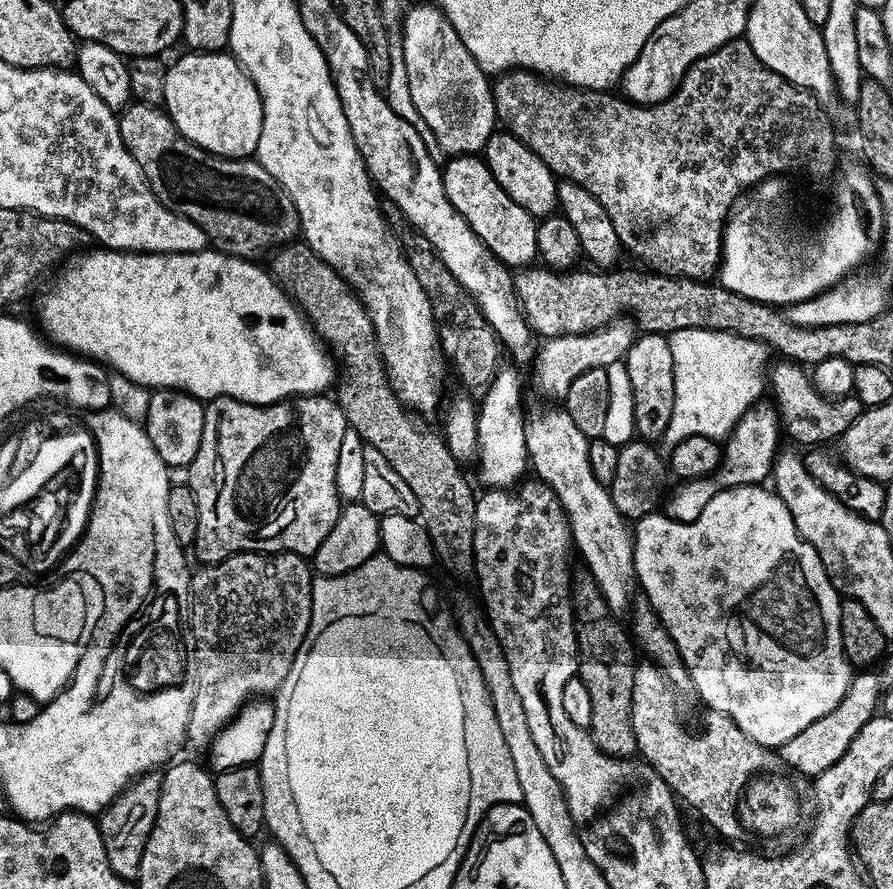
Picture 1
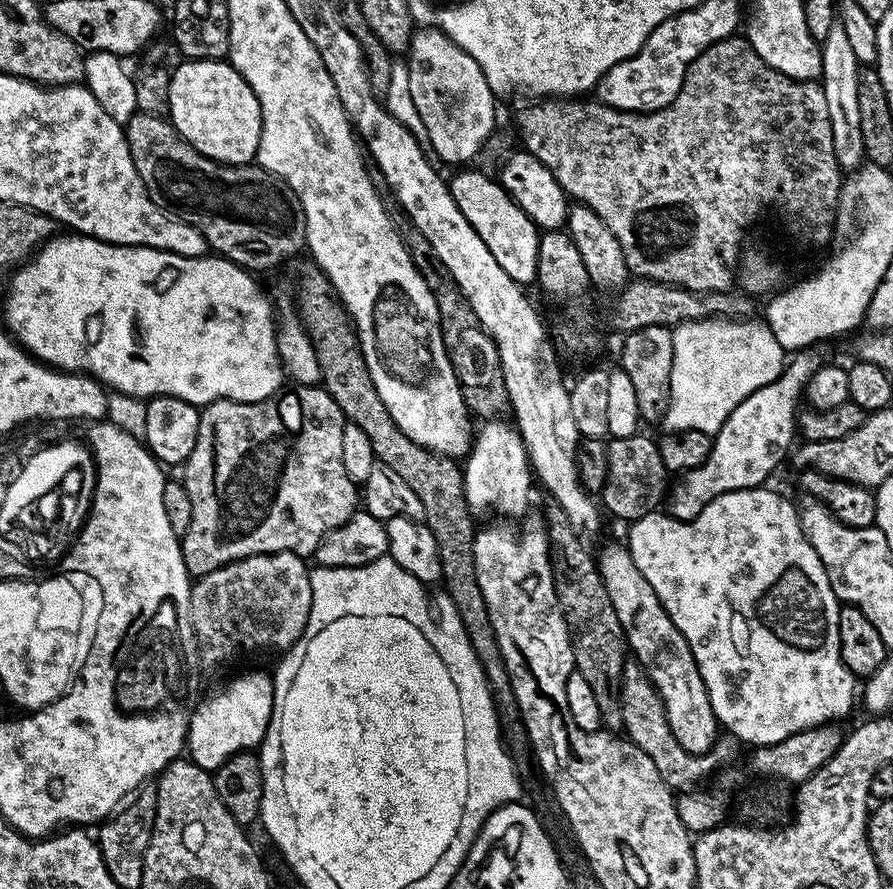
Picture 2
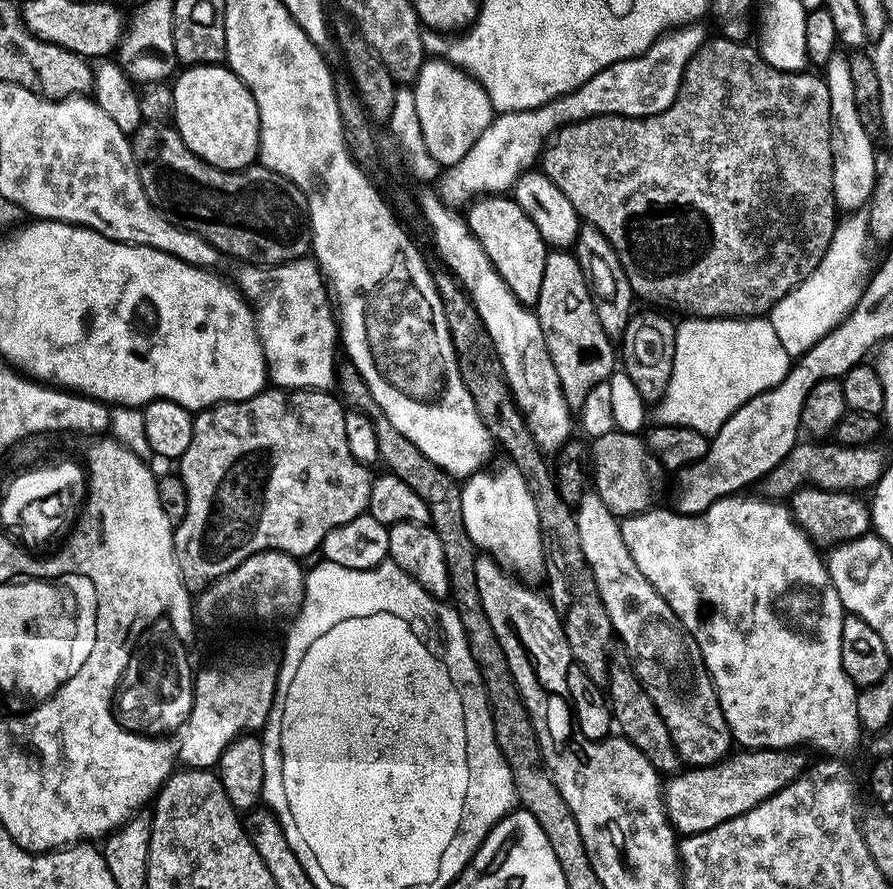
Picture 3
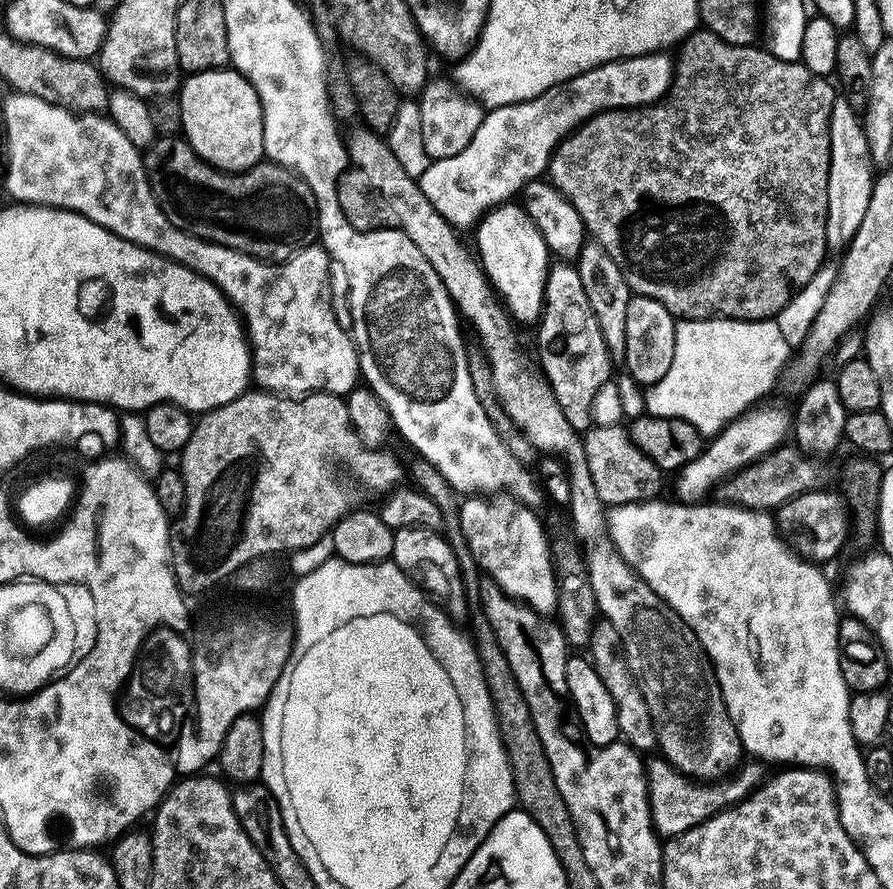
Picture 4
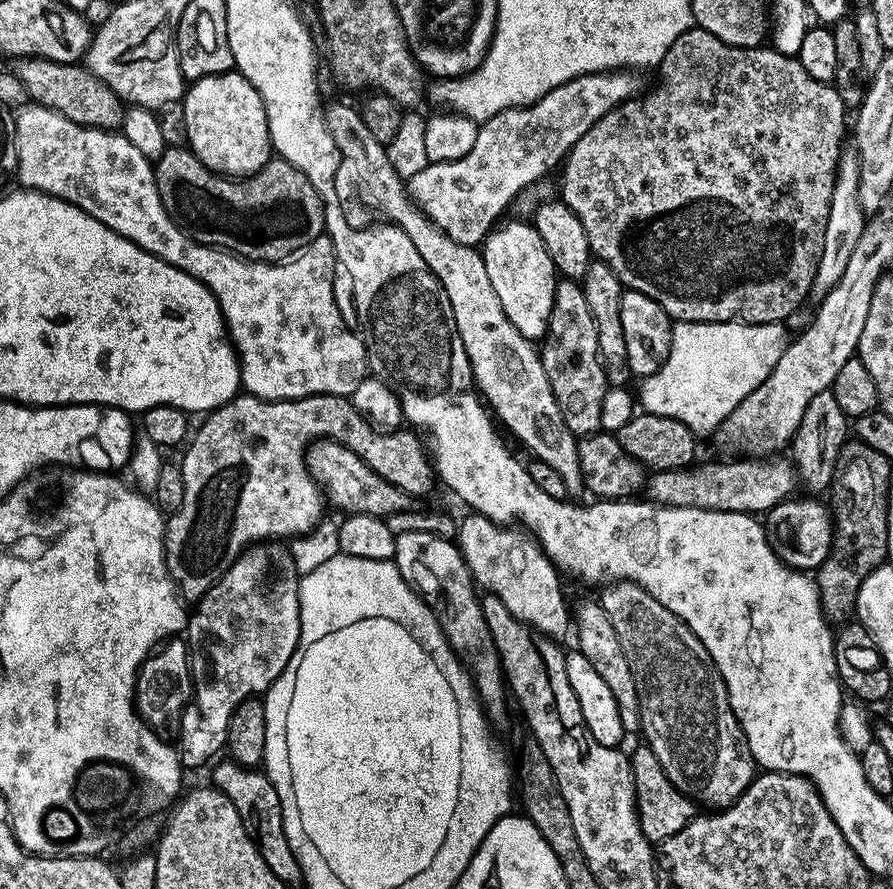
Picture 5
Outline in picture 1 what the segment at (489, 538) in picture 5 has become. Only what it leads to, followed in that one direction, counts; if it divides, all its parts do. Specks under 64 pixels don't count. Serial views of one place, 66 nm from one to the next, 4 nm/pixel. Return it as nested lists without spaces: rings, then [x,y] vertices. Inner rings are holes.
[[[501,366],[497,370],[490,390],[478,404],[478,463],[480,462],[480,480],[484,483],[483,487],[488,490],[511,489],[511,484],[515,485],[525,475],[524,468],[526,472],[529,467],[528,451],[524,445],[526,416],[520,413],[520,376],[515,372],[517,369],[512,368]]]

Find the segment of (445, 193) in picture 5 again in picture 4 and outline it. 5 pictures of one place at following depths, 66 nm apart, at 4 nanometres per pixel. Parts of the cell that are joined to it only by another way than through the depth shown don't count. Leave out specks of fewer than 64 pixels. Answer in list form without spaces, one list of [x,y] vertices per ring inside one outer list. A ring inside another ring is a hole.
[[[661,50],[645,56],[626,56],[622,60],[611,60],[546,90],[533,100],[487,109],[482,118],[482,126],[478,126],[478,131],[474,133],[474,138],[470,138],[470,146],[466,146],[466,150],[458,150],[458,154],[450,158],[433,160],[426,174],[418,177],[422,194],[430,198],[434,210],[438,210],[438,214],[442,214],[442,218],[446,218],[446,222],[453,228],[475,229],[488,209],[511,201],[515,197],[512,195],[515,192],[517,195],[525,184],[543,177],[552,161],[552,151],[564,137],[586,123],[591,116],[596,116],[599,112],[610,112],[614,108],[638,108],[661,100],[672,85],[674,60],[671,55],[667,55],[667,51]]]

